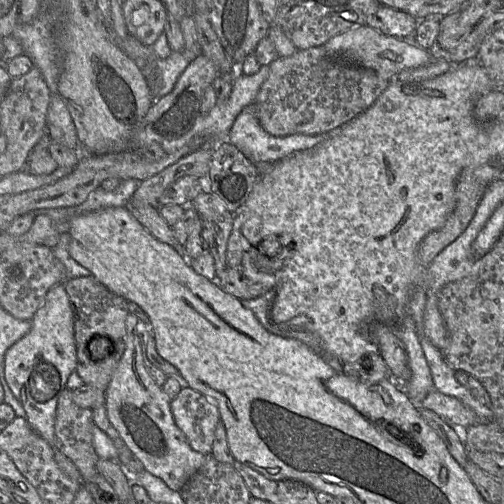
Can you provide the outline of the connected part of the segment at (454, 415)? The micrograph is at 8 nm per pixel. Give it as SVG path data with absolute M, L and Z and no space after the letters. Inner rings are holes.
M432 390L421 403L420 408L428 409L436 413L445 423L449 426L453 427L453 429L458 431L464 431L465 429L473 426L475 424L479 424L482 422L491 422L491 421L483 421L478 415L467 405L463 404L458 399L444 395L437 390Z

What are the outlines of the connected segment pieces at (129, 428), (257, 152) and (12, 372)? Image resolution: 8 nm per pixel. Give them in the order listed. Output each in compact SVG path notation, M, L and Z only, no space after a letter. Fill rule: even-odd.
M129 313L125 325L125 350L105 393L106 414L144 469L163 480L170 489L180 492L189 478L205 463L207 456L191 448L186 436L175 424L171 401L145 367L141 354L143 323Z
M251 104L238 114L226 140L254 164L274 164L294 152L325 141L334 132L335 130L315 135L272 136L261 127Z
M64 283L51 287L31 319L31 329L5 353L5 379L25 410L31 428L54 446L56 408L70 374L77 366L74 316Z

